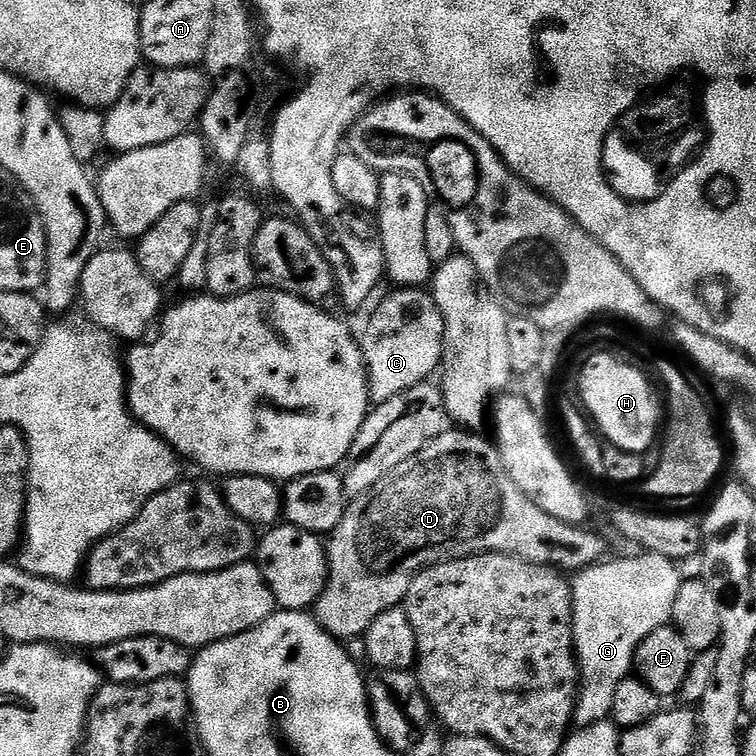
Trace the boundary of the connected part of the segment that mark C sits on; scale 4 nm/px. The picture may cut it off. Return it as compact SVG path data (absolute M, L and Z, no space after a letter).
M397 287L396 292L392 292L388 297L385 298L384 301L381 302L380 305L377 306L376 309L372 312L372 317L368 320L368 325L364 328L364 340L362 336L362 347L364 349L364 368L368 372L368 394L369 397L376 404L381 404L382 402L386 402L390 398L394 398L398 394L402 394L406 390L410 390L414 386L418 386L419 384L425 383L429 379L428 376L432 371L439 369L441 367L442 361L444 359L444 323L442 322L442 314L438 310L438 306L436 305L436 299L433 298L431 291L425 290L423 287L419 288L402 288Z

